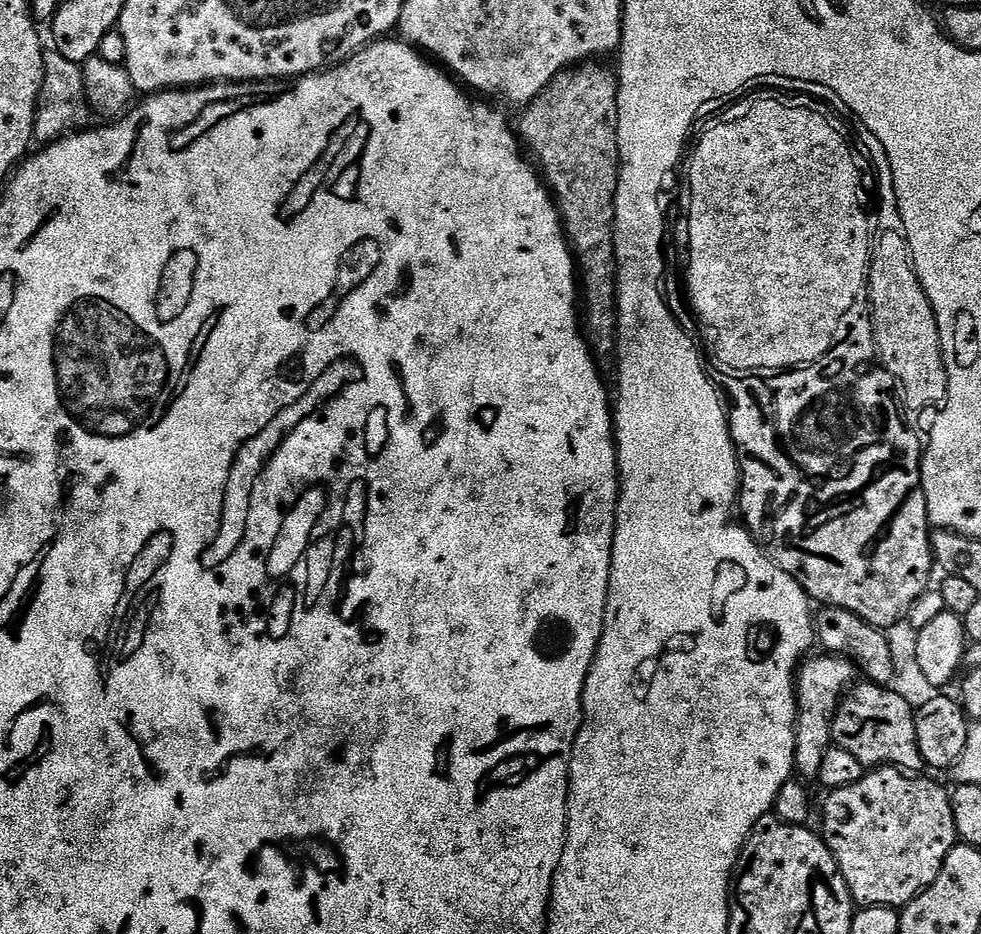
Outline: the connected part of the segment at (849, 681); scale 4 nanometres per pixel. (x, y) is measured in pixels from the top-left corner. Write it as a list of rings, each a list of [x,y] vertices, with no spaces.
[[[835,654],[819,655],[805,659],[796,673],[795,771],[804,778],[819,777],[822,758],[826,758],[826,750],[833,747],[832,723],[836,711],[840,701],[844,699],[845,692],[852,687],[858,676],[851,660]]]

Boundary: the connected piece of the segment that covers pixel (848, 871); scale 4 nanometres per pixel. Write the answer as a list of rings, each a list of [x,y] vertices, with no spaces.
[[[876,766],[865,771],[864,777],[854,782],[854,786],[834,788],[825,795],[828,797],[824,800],[822,835],[857,905],[903,909],[905,904],[936,881],[946,862],[946,854],[950,854],[950,850],[958,843],[949,789],[944,789],[932,780],[920,778],[919,775],[891,766]]]

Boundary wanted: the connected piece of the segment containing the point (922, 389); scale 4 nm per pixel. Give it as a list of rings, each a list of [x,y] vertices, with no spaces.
[[[884,228],[884,236],[886,238],[872,252],[876,296],[874,292],[870,300],[870,305],[875,309],[870,323],[874,326],[874,336],[879,348],[884,352],[887,361],[885,368],[903,392],[902,404],[914,410],[928,410],[944,403],[948,396],[948,375],[945,372],[944,352],[941,350],[936,315],[922,290],[916,270],[912,267],[912,254],[904,236],[904,228]]]

